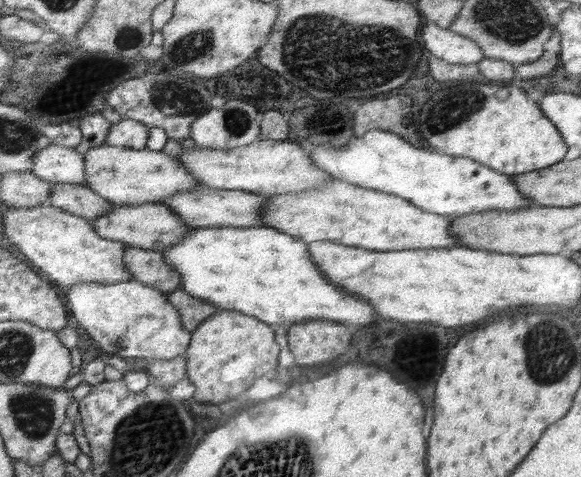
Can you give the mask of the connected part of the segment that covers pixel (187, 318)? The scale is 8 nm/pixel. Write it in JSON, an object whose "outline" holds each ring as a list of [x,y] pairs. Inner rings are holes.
{"outline":[[[180,287],[164,294],[165,298],[179,313],[182,327],[186,331],[193,332],[209,315],[216,313],[218,310],[222,310],[208,301],[202,301],[197,297],[188,295]]]}

